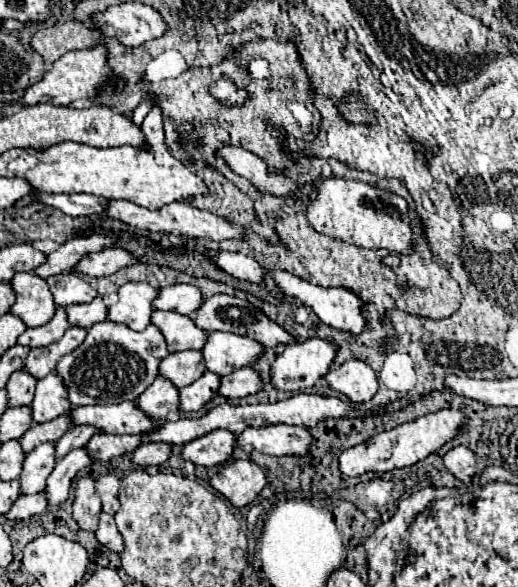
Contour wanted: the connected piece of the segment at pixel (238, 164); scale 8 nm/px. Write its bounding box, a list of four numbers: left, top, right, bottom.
[221,145,295,195]

